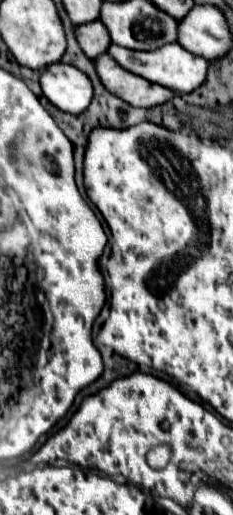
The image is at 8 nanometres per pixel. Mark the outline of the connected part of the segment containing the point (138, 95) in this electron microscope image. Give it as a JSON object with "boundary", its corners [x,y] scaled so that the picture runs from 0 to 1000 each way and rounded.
{"boundary":[[[459,103],[425,107],[399,122],[442,169],[476,184],[554,200],[562,208],[657,208],[742,188],[734,173],[657,165],[631,153],[605,153],[597,146],[536,138],[528,130],[485,122],[485,111]]]}

